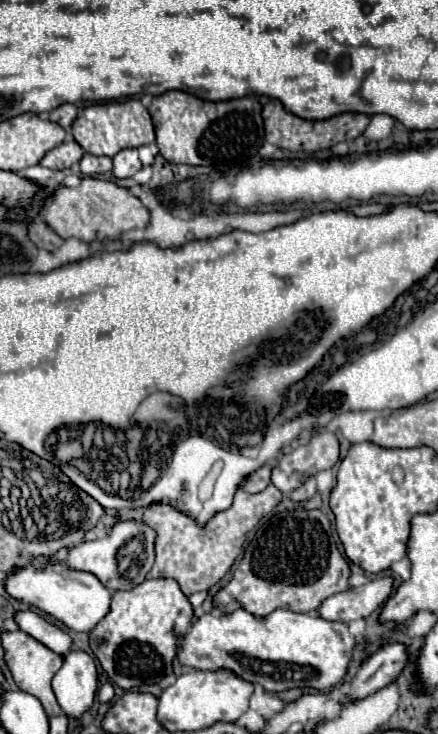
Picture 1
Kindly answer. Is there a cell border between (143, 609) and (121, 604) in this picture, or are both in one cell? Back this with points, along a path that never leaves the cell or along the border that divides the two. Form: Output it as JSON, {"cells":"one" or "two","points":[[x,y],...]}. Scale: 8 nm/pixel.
{"cells":"one","points":[[131,596]]}

